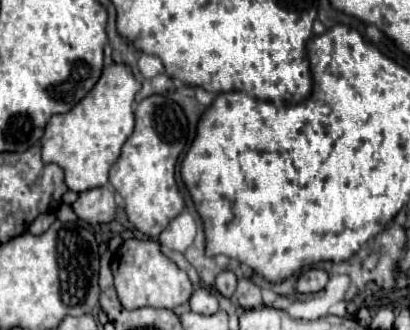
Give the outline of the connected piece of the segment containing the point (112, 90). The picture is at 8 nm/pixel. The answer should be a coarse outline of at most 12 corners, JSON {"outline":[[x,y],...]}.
{"outline":[[113,62],[41,138],[43,162],[85,192],[107,184],[141,82]]}

